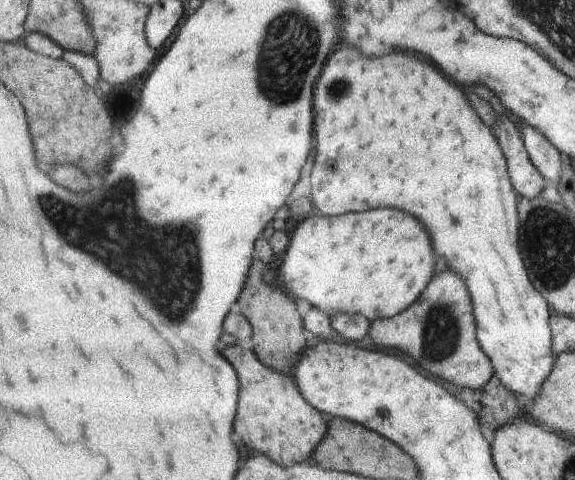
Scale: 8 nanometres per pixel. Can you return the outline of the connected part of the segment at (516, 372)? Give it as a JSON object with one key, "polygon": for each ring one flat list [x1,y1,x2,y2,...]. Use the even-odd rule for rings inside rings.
{"polygon":[[343,46,339,48,331,58,329,58,329,64,325,64,325,72,321,74,321,80,317,82,317,96,315,96,315,108,317,108,317,158,315,158,315,168,313,168,313,174,311,174,311,199,312,202,321,210,321,214,325,216,341,216,341,214,347,214,347,212,361,212,361,210,371,210,371,208,383,208,383,206,393,206,393,208,399,208,399,210,405,210,413,216,417,216,425,228,429,228,429,234,431,234,431,240,433,240,433,248,437,252,437,256,445,258,449,262,449,266,461,274,461,278,465,278,465,284,469,288,469,294,473,296,473,314,476,317,476,326,477,326,477,338,479,338,479,344,483,348,483,352,489,356,489,359,492,361,493,367,496,370,497,377,501,380,501,383,508,388,510,391,517,394,523,394,532,400,539,394,541,385,544,384,545,380,548,379,549,374,554,367,554,362,556,355,553,350,553,333,552,333,552,315,553,310,551,305,548,303,548,300,545,300,545,297,536,289,536,286,532,283,532,280,529,278,528,268,526,267,526,261,524,256,521,256,521,250,519,250,519,234,522,234,522,231,519,232,519,226,523,228,522,218,520,216,519,207,519,193,516,191,514,184,512,183,512,178,508,169,508,157,505,156,504,149,501,148,500,141,496,137,496,133,493,132,491,128,481,117,480,114,477,114,476,109,473,110,472,104,469,102,469,99,466,97,466,94,463,94,461,88,457,88,449,78,443,76,441,70,437,70,435,66,415,58,413,54,409,52,397,52,397,54,389,54,389,56,383,56,383,58,365,58,359,50,355,48,349,48,349,46]]}

